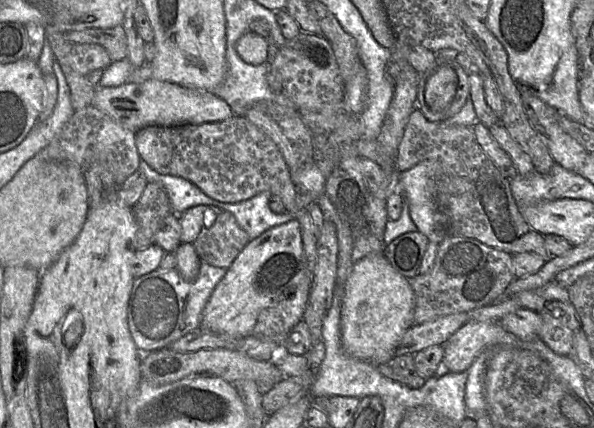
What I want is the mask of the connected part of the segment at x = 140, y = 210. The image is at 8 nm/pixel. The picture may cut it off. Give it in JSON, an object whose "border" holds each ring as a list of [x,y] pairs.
{"border":[[[156,182],[147,183],[141,197],[133,207],[137,224],[135,249],[144,249],[155,241],[161,221],[174,213],[164,187]]]}

